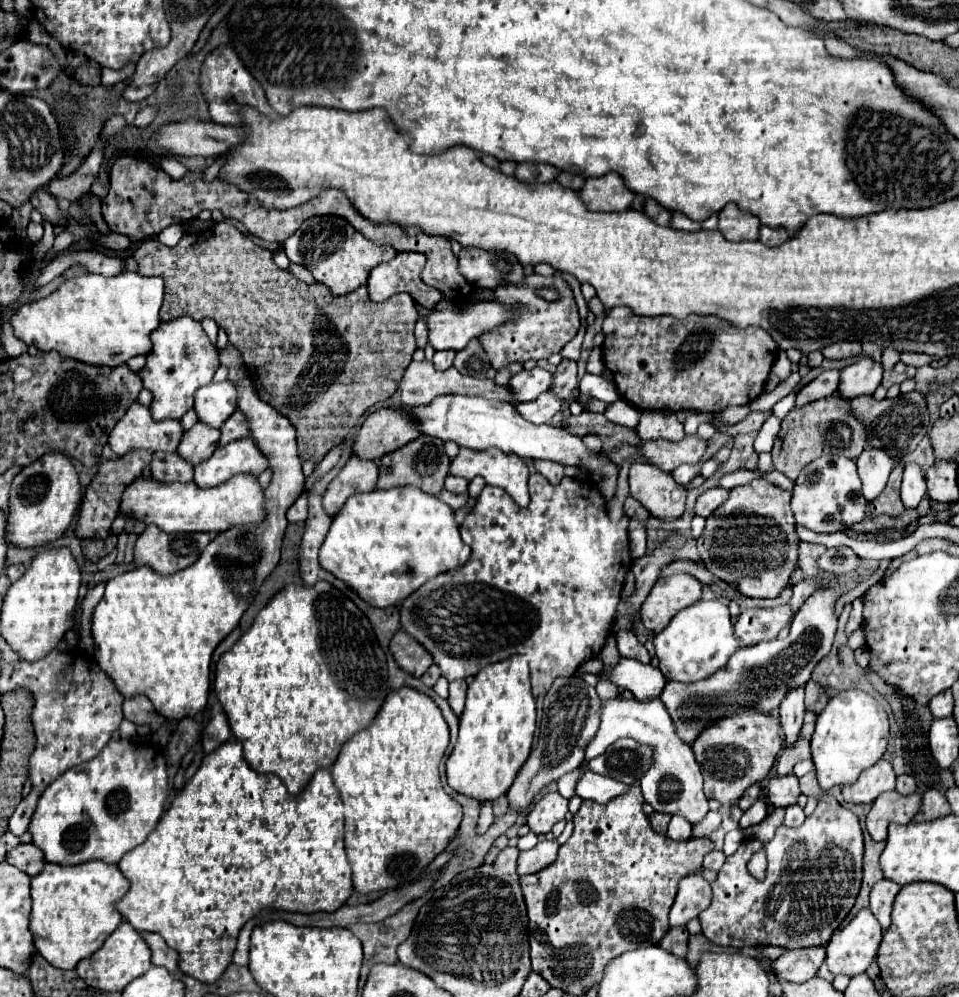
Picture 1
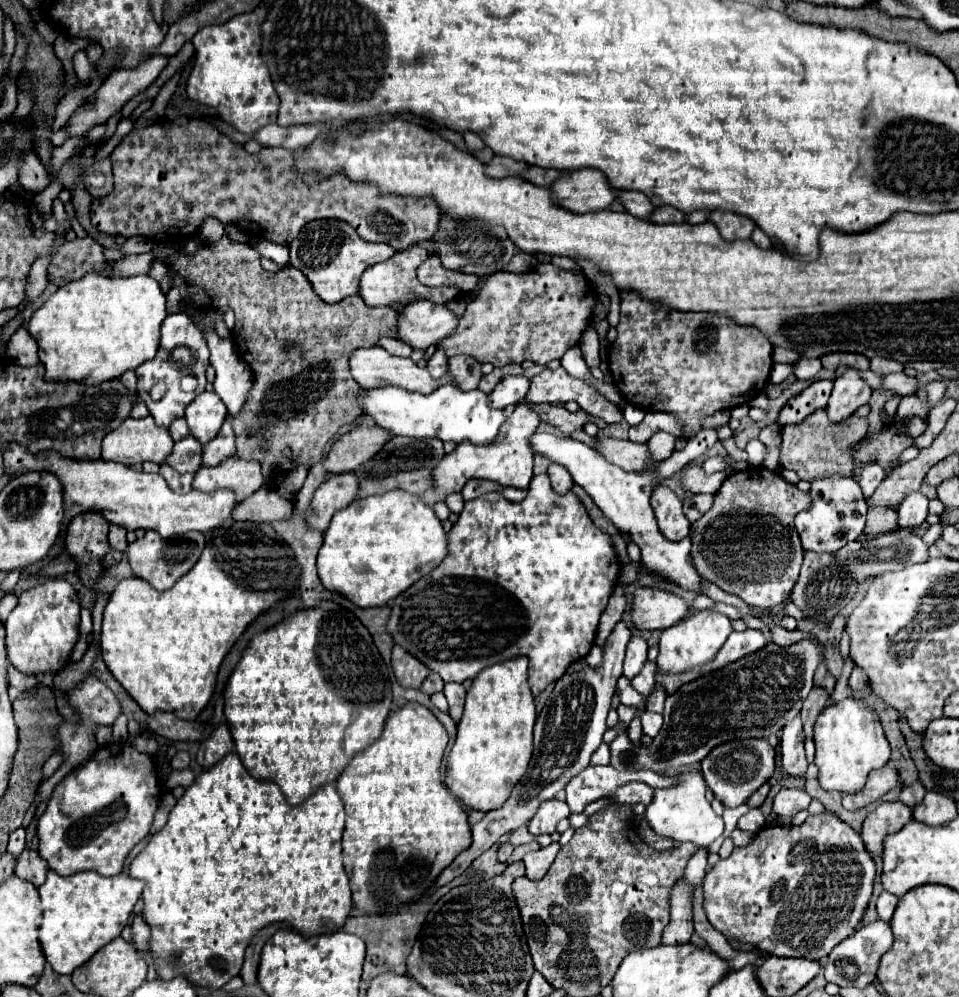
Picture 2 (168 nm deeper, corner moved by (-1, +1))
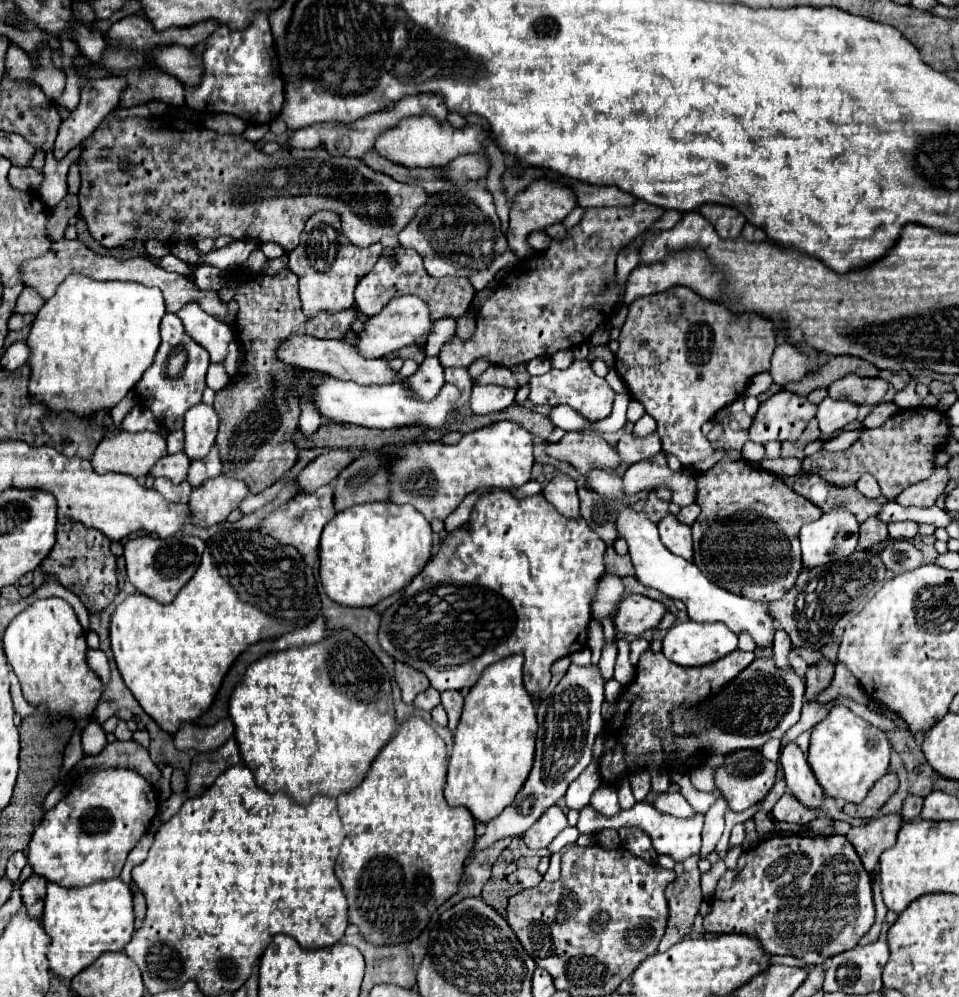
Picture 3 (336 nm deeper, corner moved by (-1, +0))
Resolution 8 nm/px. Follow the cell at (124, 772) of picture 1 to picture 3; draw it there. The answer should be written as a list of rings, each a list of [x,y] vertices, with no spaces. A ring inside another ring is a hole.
[[[115,767],[83,775],[79,787],[67,793],[55,809],[47,811],[35,827],[27,859],[33,873],[61,887],[81,887],[119,877],[127,853],[149,829],[155,813],[155,789],[137,771]]]

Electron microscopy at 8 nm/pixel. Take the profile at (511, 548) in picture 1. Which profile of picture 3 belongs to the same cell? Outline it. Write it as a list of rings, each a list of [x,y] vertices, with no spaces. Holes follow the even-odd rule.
[[[493,489],[491,493],[483,495],[475,503],[469,521],[463,523],[459,529],[451,531],[443,539],[439,553],[411,581],[407,591],[403,591],[403,595],[391,607],[385,609],[383,619],[381,619],[381,627],[379,627],[379,643],[397,661],[403,661],[403,663],[419,669],[421,673],[425,673],[431,681],[431,687],[435,687],[437,691],[447,691],[447,689],[461,691],[463,687],[473,687],[485,667],[489,667],[491,663],[495,663],[499,659],[505,659],[507,655],[521,653],[525,657],[525,667],[523,667],[525,689],[529,691],[529,695],[541,693],[541,691],[547,689],[547,685],[551,681],[553,663],[559,661],[561,657],[567,657],[567,655],[587,647],[587,629],[589,629],[589,621],[591,621],[591,603],[595,599],[597,585],[599,585],[601,577],[605,575],[605,563],[603,563],[605,549],[607,549],[607,545],[603,545],[603,541],[589,529],[589,525],[583,517],[567,519],[567,517],[559,515],[553,509],[553,505],[545,499],[543,493],[537,493],[537,495],[527,497],[527,499],[515,499],[507,489]]]

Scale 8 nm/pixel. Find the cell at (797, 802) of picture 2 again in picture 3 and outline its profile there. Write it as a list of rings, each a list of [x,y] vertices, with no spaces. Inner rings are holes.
[[[785,793],[773,807],[773,817],[777,821],[787,821],[787,823],[809,823],[811,819],[817,817],[815,809],[805,807],[799,799],[795,799],[791,793]]]

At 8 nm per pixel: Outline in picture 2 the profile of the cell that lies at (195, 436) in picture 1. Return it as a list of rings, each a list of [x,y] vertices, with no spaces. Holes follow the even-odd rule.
[[[187,436],[175,442],[173,452],[167,456],[165,462],[179,474],[197,472],[201,468],[201,444],[193,436]]]

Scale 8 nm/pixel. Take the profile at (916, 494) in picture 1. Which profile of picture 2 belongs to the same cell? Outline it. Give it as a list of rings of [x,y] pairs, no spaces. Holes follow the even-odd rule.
[[[913,492],[911,496],[907,496],[907,500],[899,506],[897,514],[899,514],[899,526],[901,528],[917,528],[925,522],[927,518],[927,498],[921,492]]]

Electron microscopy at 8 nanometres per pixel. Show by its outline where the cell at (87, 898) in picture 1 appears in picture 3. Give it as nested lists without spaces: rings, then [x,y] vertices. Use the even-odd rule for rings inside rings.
[[[117,879],[99,881],[87,887],[47,885],[43,929],[51,937],[47,951],[49,967],[63,979],[73,979],[105,951],[123,951],[133,935],[133,893],[127,883]]]

